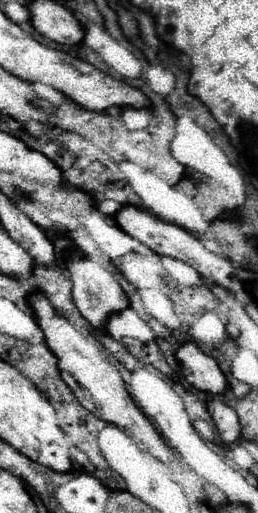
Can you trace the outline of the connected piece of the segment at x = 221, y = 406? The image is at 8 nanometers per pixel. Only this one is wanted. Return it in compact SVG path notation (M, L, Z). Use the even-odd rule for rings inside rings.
M211 398L207 402L207 410L215 420L215 426L217 426L219 434L221 434L221 440L225 444L235 442L239 438L239 434L241 434L241 426L239 426L237 414L225 402L221 402L219 398Z

